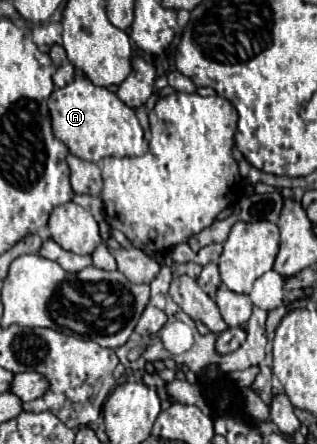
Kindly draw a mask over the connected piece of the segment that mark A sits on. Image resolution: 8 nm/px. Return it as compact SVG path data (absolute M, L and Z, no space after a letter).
M78 76L64 88L56 88L48 98L48 108L54 136L82 160L100 162L108 156L142 156L148 148L134 110L126 106L114 92L94 86L86 76Z

